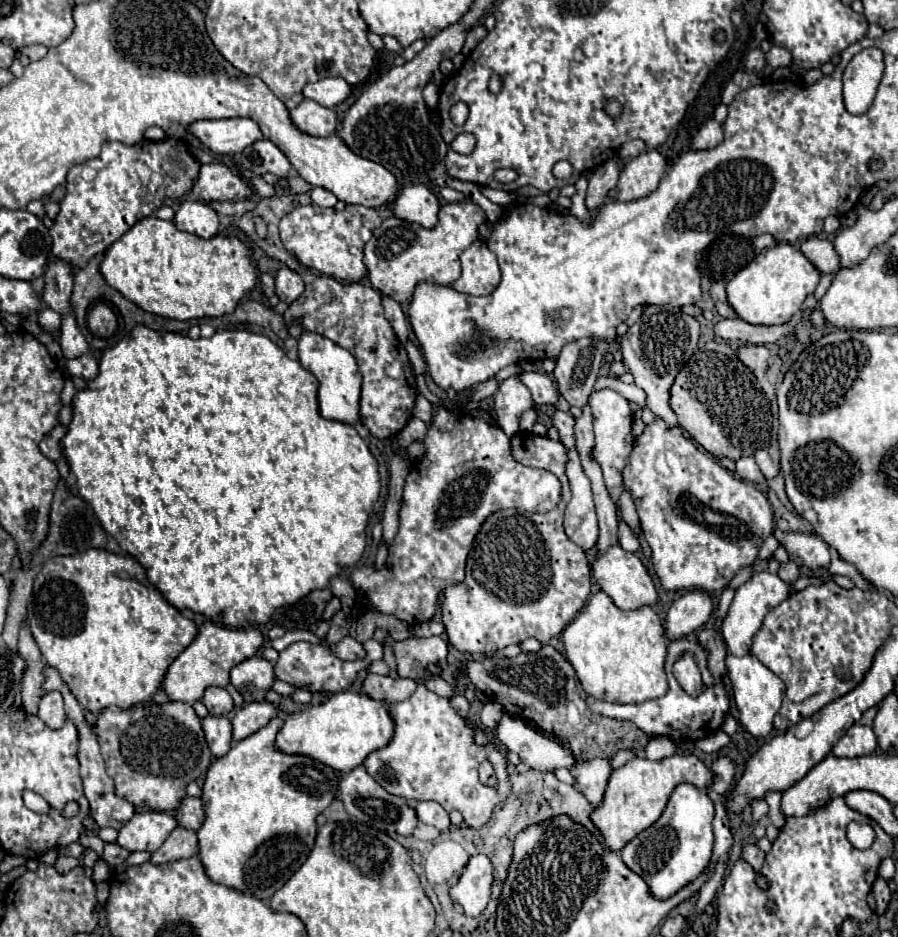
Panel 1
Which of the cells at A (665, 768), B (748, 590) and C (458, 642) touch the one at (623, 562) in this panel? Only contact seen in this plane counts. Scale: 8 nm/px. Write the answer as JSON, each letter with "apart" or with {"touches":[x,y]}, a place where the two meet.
{"A":"apart","B":"apart","C":{"touches":[591,570]}}

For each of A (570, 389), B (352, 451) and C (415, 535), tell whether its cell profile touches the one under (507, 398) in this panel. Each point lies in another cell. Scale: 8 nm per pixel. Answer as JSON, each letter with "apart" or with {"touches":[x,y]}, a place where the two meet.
{"A":"apart","B":"apart","C":{"touches":[503,431]}}

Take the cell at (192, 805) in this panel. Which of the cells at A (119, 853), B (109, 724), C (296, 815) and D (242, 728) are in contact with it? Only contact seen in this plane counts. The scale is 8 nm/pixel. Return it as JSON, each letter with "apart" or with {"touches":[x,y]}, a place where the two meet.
{"A":"apart","B":{"touches":[180,804]},"C":{"touches":[205,813]},"D":"apart"}

